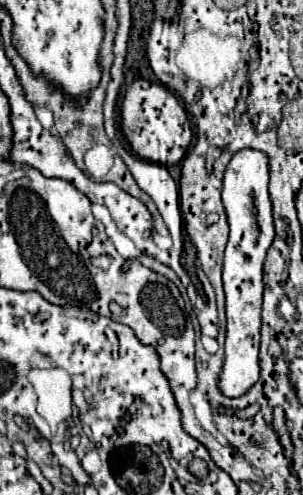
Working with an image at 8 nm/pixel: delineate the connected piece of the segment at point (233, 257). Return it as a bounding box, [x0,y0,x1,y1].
[220,149,274,397]

